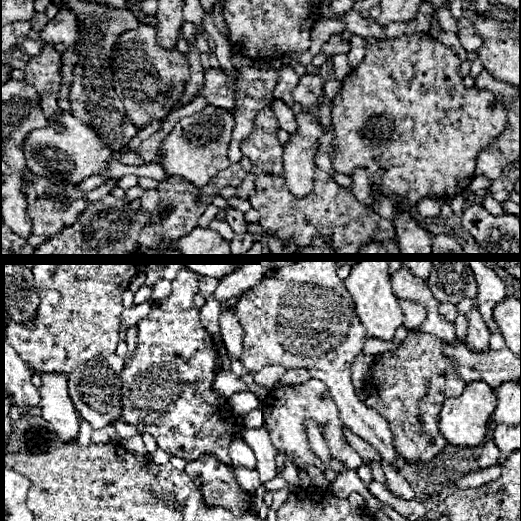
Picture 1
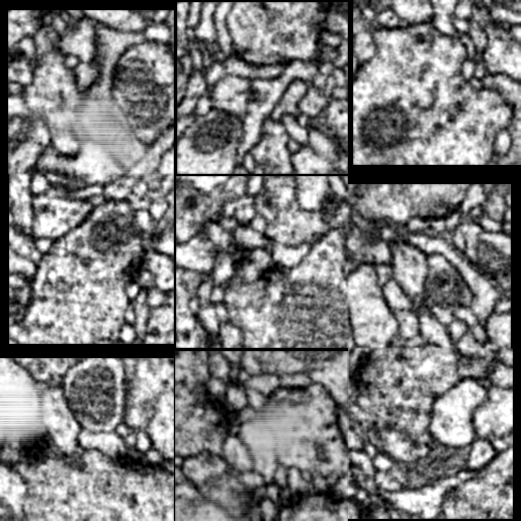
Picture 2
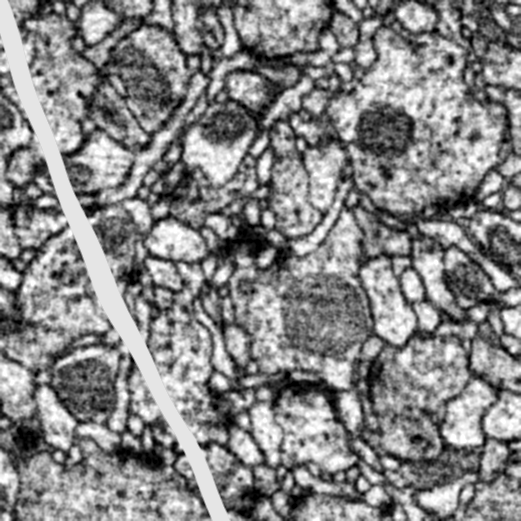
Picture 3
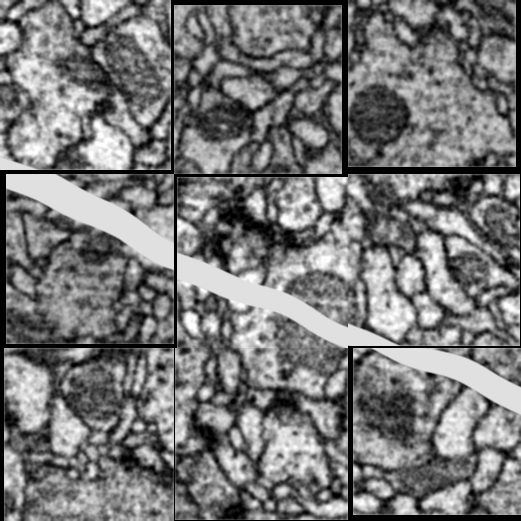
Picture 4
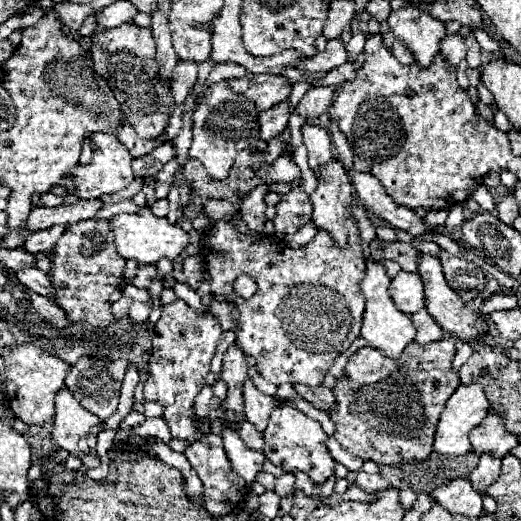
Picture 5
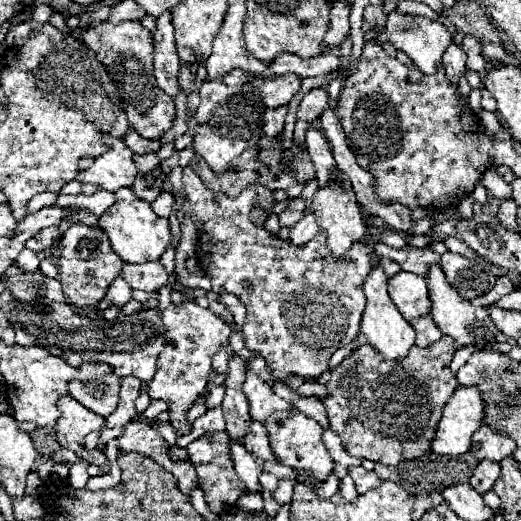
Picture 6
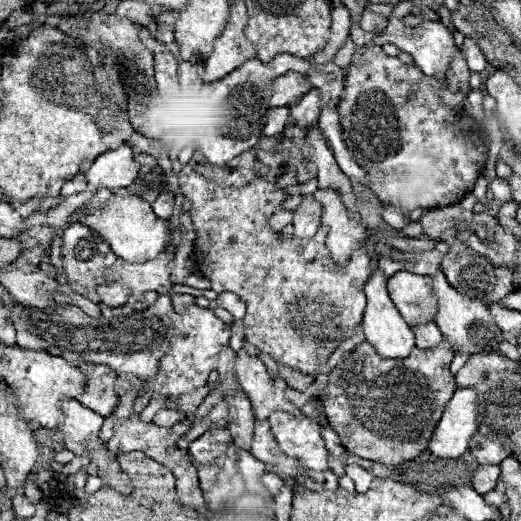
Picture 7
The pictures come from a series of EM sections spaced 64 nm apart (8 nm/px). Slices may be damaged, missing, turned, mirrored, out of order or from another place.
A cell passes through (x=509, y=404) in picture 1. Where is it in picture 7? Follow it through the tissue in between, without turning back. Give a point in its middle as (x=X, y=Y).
(x=488, y=453)

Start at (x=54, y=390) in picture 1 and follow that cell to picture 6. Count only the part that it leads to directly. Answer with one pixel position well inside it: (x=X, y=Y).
(x=77, y=423)

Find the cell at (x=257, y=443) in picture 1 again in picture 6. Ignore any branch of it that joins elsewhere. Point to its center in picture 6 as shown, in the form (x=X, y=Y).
(x=263, y=401)

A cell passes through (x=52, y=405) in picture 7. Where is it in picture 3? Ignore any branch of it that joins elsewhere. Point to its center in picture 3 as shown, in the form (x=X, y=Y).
(x=16, y=386)

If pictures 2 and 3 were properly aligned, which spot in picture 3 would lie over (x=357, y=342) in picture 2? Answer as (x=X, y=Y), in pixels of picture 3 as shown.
(x=375, y=330)

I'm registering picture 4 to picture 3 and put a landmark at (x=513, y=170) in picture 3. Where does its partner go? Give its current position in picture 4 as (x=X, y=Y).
(x=510, y=150)

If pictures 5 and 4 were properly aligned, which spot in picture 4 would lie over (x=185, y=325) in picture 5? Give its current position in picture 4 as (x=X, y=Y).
(x=181, y=340)

